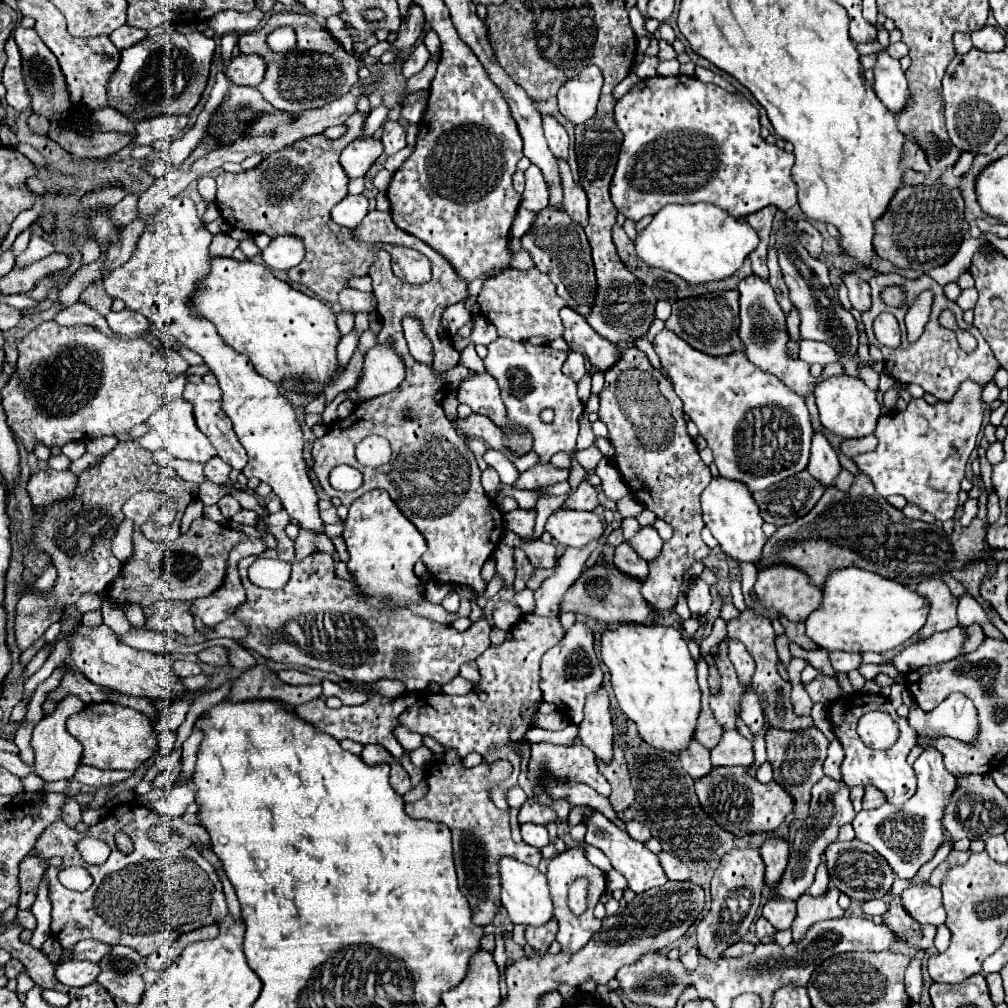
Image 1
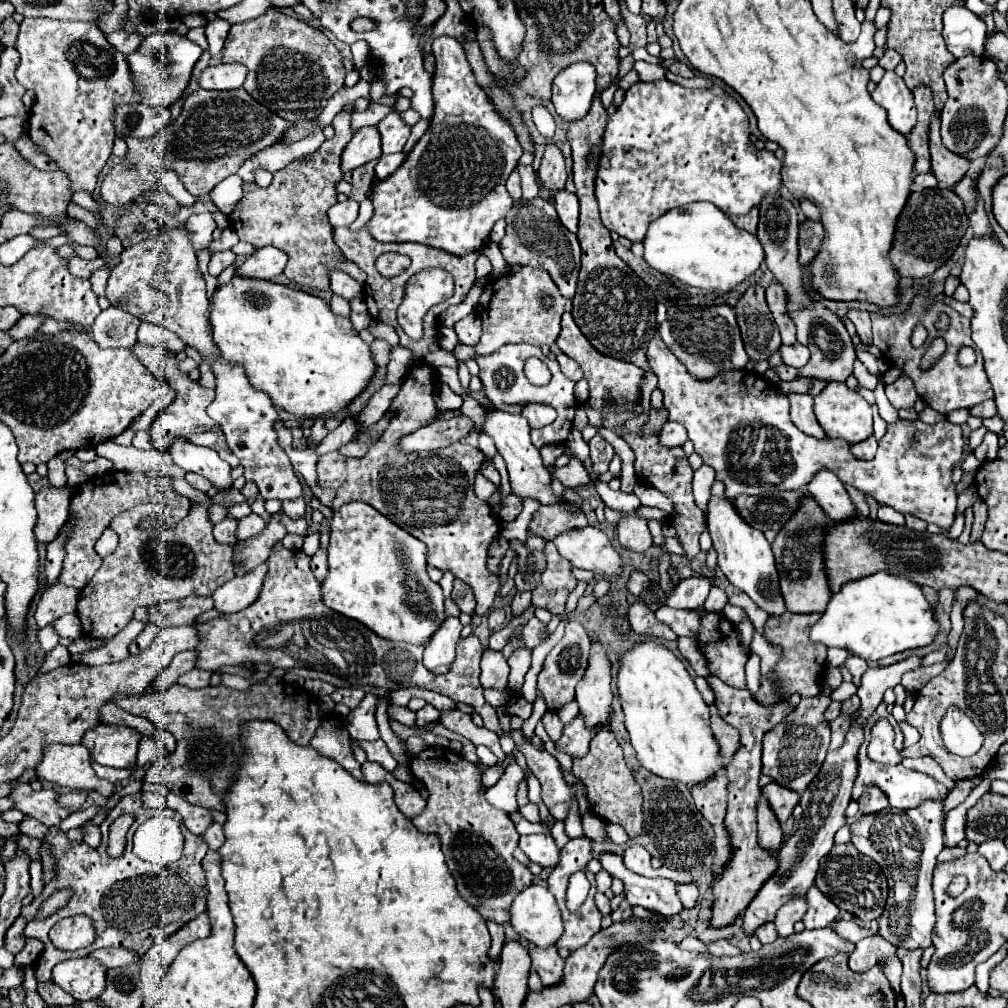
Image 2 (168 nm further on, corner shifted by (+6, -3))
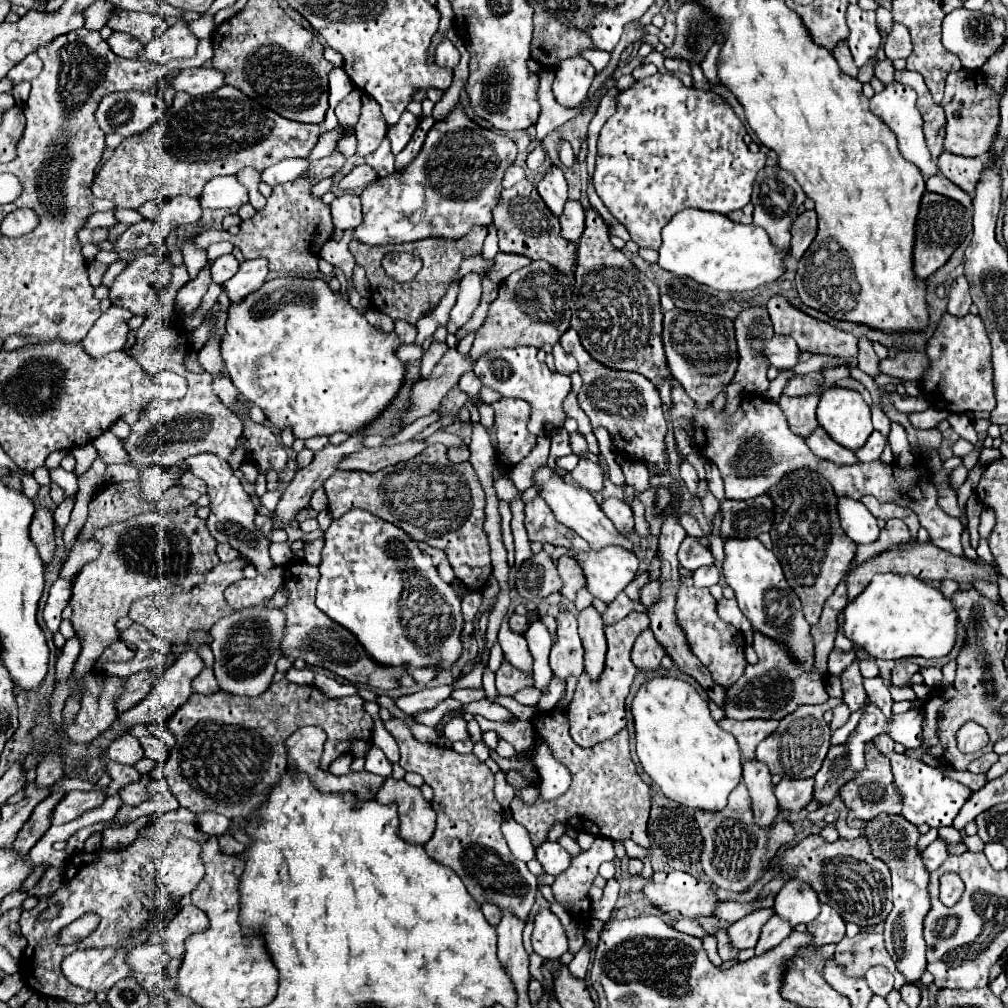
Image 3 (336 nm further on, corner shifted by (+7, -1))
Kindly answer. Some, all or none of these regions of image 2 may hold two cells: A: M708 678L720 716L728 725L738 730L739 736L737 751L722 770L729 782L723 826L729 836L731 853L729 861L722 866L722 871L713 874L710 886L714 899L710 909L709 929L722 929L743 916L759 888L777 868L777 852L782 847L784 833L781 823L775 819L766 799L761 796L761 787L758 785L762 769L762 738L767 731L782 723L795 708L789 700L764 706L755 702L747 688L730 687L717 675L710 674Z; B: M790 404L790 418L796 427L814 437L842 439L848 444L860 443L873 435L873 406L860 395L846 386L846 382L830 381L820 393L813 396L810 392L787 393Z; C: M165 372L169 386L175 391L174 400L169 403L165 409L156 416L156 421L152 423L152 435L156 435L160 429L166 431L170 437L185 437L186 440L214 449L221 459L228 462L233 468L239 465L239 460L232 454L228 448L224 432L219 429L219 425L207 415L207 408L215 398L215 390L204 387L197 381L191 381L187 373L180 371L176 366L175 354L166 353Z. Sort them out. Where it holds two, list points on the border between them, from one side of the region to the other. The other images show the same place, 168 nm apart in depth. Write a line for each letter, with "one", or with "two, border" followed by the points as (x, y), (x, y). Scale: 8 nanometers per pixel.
A: two, border (761, 796), (756, 806), (756, 839), (763, 849), (776, 854)
B: two, border (813, 396), (812, 412), (826, 437)
C: one

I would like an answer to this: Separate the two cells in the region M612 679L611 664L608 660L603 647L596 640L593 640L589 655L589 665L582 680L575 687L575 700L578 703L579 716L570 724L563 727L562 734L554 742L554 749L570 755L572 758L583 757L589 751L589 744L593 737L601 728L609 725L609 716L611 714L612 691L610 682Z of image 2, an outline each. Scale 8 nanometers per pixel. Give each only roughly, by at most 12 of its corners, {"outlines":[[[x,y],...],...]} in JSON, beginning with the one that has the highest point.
{"outlines":[[[593,640],[589,665],[575,687],[586,728],[609,722],[611,664]],[[578,716],[563,727],[554,749],[572,758],[586,756],[597,730]]]}

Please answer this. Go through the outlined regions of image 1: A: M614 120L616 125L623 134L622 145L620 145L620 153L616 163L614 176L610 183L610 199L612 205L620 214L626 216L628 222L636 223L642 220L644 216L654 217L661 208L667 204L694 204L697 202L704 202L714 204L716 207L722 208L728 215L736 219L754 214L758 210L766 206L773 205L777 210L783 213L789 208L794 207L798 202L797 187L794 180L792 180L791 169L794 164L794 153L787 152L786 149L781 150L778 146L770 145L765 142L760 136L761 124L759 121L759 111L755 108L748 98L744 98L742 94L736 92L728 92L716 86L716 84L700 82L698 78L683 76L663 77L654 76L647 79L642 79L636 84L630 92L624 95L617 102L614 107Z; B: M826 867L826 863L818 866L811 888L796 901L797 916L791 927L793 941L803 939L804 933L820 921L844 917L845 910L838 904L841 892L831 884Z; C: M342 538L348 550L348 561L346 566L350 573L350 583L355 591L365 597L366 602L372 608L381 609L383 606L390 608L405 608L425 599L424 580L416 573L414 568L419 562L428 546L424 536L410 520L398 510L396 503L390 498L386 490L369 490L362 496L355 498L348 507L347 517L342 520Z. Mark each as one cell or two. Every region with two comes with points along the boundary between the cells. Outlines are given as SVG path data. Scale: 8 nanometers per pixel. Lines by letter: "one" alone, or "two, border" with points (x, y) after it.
A: one
B: two, border (830, 883), (822, 895), (813, 896), (807, 893)
C: one

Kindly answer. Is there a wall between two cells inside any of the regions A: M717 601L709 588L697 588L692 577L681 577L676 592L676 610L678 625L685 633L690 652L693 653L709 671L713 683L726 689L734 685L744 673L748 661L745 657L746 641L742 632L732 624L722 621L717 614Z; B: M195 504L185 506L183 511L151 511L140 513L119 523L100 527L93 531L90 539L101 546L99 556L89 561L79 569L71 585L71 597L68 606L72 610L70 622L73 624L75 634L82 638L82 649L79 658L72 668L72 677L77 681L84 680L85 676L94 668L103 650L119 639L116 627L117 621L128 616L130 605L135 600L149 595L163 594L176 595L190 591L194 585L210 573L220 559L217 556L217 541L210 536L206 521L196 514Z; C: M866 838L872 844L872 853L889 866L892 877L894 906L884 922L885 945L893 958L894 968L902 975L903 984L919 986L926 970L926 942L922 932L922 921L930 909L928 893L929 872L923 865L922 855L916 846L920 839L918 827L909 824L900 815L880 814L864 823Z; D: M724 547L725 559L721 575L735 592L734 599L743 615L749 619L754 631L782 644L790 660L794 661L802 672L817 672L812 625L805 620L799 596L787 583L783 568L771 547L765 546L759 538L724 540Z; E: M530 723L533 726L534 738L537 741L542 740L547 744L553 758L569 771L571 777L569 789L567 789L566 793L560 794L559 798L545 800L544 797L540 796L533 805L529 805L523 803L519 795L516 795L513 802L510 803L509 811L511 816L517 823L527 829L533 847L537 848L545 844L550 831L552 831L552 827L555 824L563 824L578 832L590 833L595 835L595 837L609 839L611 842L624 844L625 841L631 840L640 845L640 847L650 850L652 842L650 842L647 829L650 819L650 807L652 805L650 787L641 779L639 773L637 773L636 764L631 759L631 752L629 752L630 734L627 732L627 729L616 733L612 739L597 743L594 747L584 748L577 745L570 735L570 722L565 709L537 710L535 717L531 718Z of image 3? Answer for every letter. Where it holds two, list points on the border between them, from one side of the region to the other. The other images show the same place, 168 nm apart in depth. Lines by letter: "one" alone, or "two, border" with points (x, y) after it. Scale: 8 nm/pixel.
A: one
B: one
C: one
D: one
E: one

